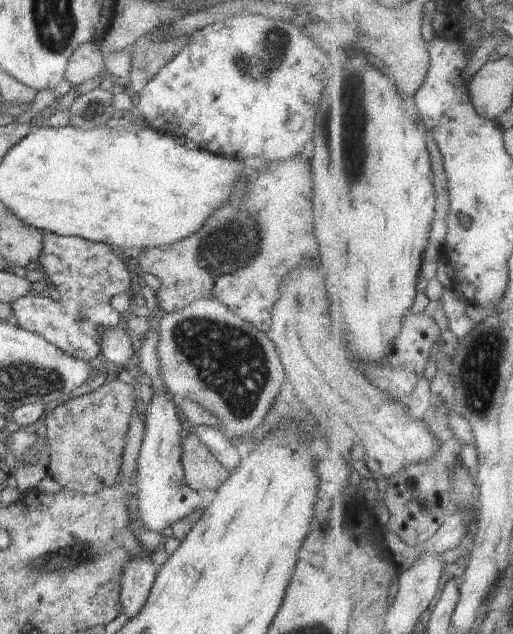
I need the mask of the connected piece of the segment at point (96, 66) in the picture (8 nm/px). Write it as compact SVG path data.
M97 41L87 42L76 49L66 65L65 77L72 87L103 77L106 67Z

